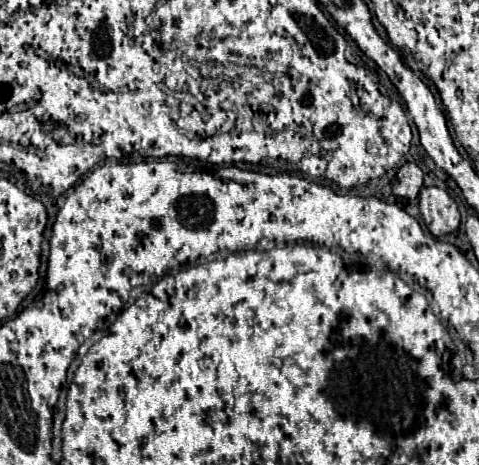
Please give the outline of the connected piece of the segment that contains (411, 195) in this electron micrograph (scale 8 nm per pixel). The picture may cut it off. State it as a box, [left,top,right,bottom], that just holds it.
[392,162,424,200]

